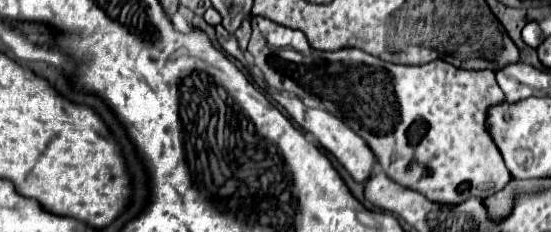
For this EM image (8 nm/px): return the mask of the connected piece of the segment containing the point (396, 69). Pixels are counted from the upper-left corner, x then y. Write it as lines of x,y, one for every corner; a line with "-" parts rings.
252,19
252,39
248,43
248,51
254,55
254,63
256,67
264,73
264,79
270,87
276,87
280,91
286,91
286,93
292,93
296,95
306,107
316,107
316,109
324,109
328,113
332,113
334,117
342,119
356,135
360,135
368,147
374,151
374,155
378,157
380,161
380,167
382,171
394,179
396,183
404,185
404,187
410,187
410,189
416,189
420,191
422,195
426,195
430,201
436,201
436,203
462,203
466,201
468,197
490,197
494,195
494,191
500,191
508,185
510,181
510,173
504,165
504,159
498,151
498,147
494,145
494,141
490,139
484,123
486,123
486,113
488,113
488,107
504,101
504,93
502,89
498,87
496,83
496,77
492,71
466,71
466,69
458,69
458,67
452,67
450,63
444,63
440,59
436,61
430,61
426,65
400,65
400,63
388,63
388,61
382,61
362,49
338,49
338,51
316,51
308,45
308,41
304,39
304,33
298,33
294,29
288,29
288,27
282,27
274,21
268,21
268,19

